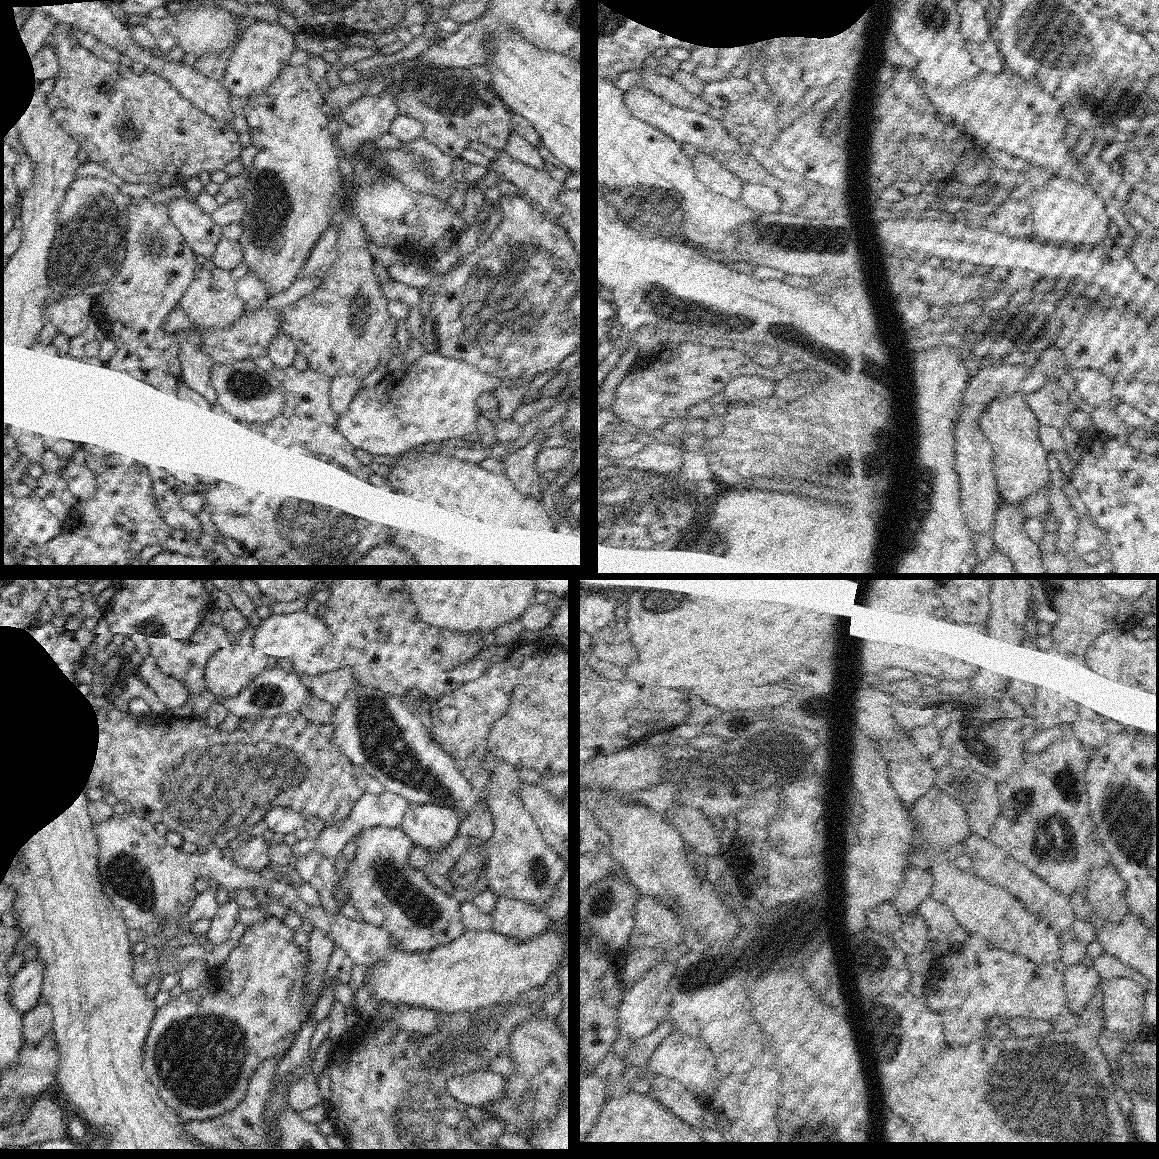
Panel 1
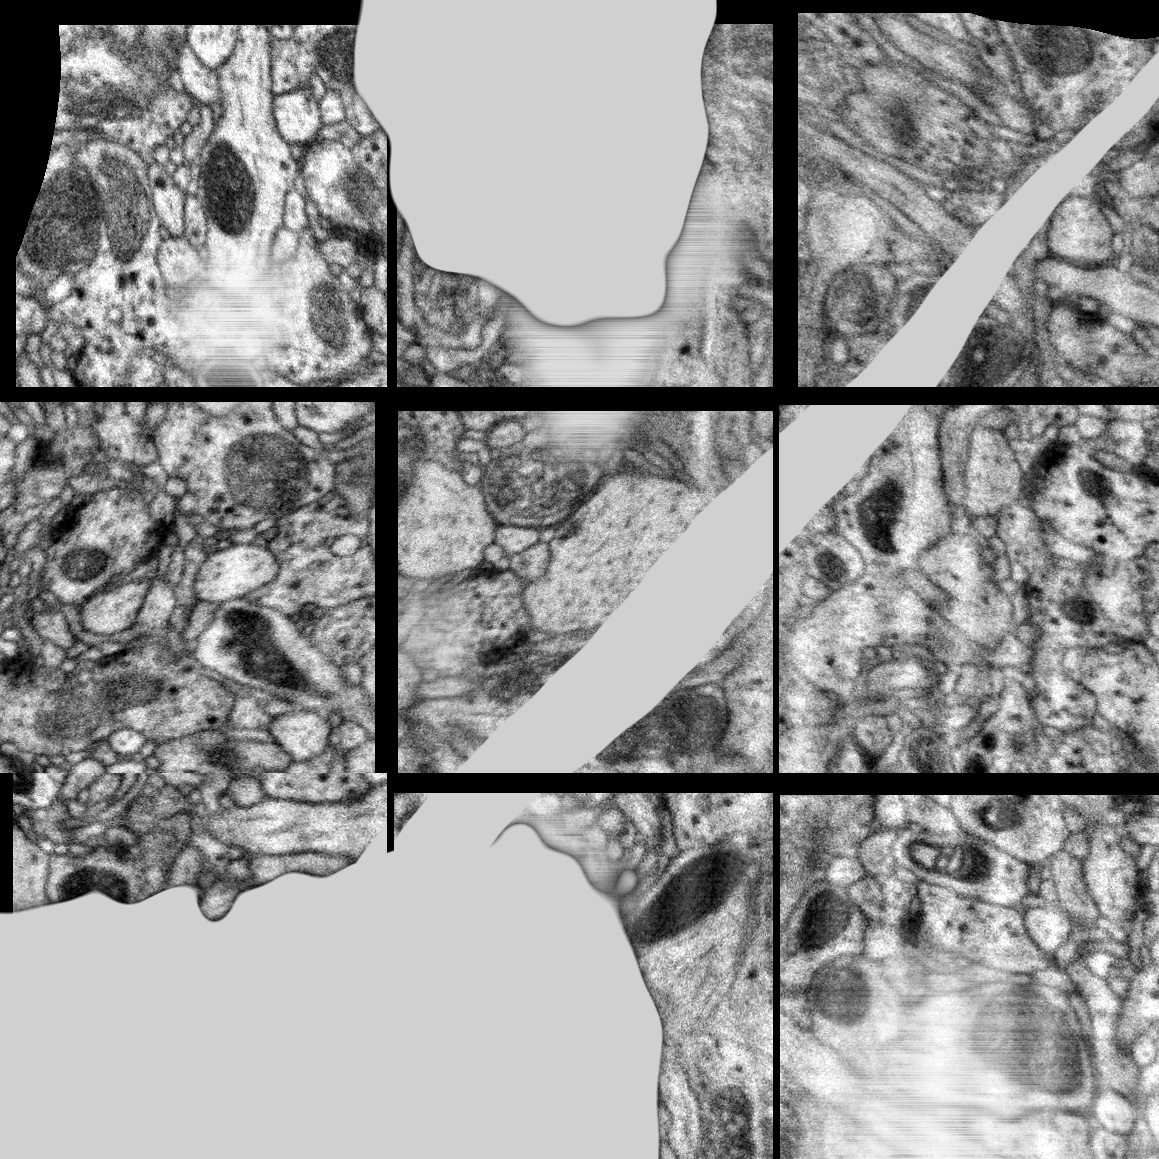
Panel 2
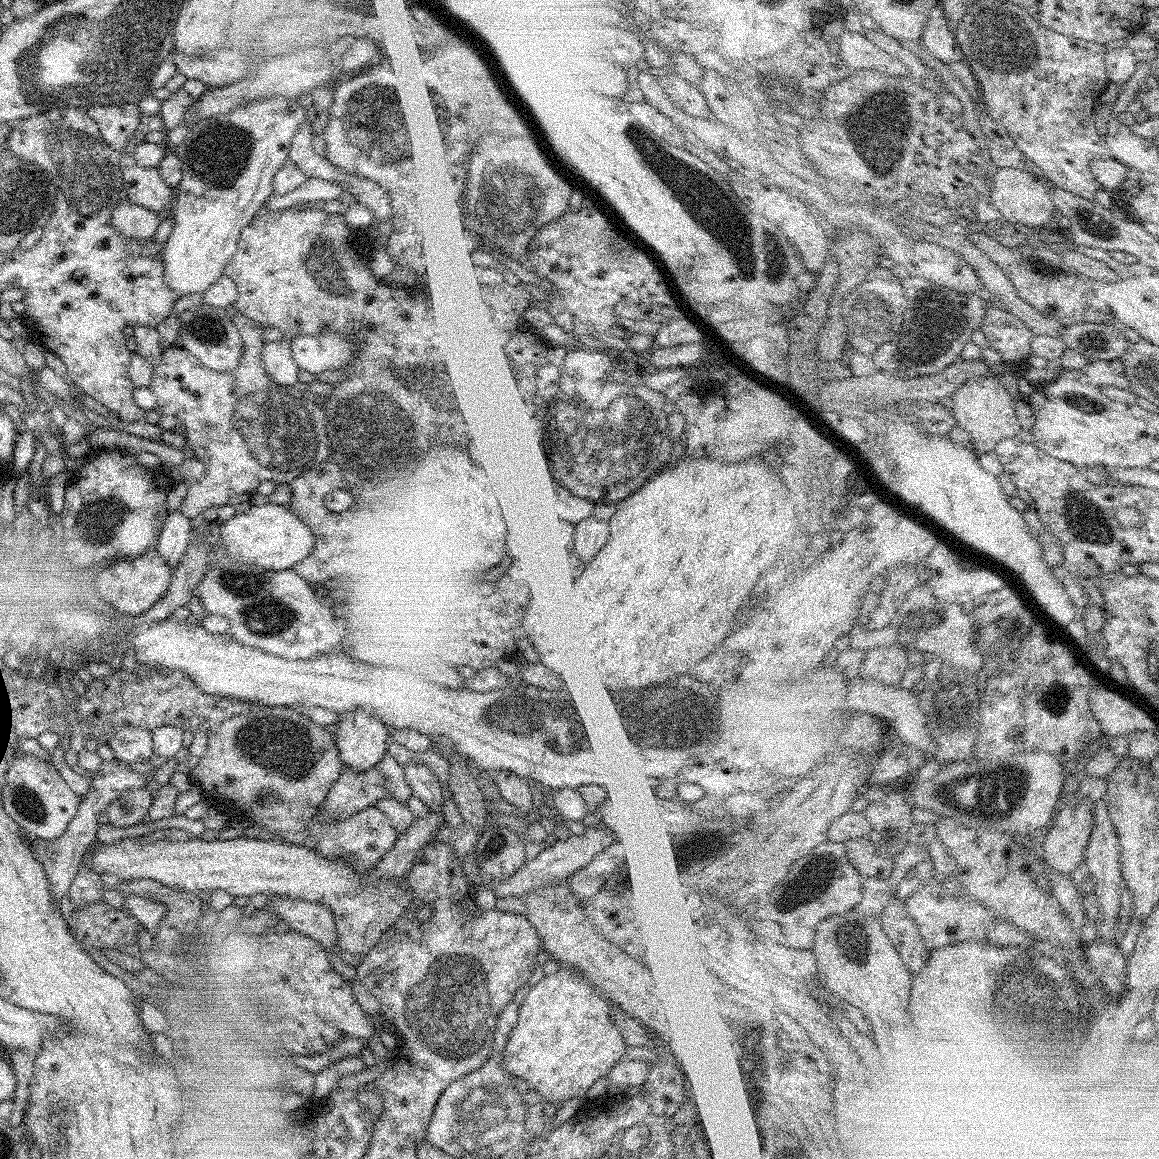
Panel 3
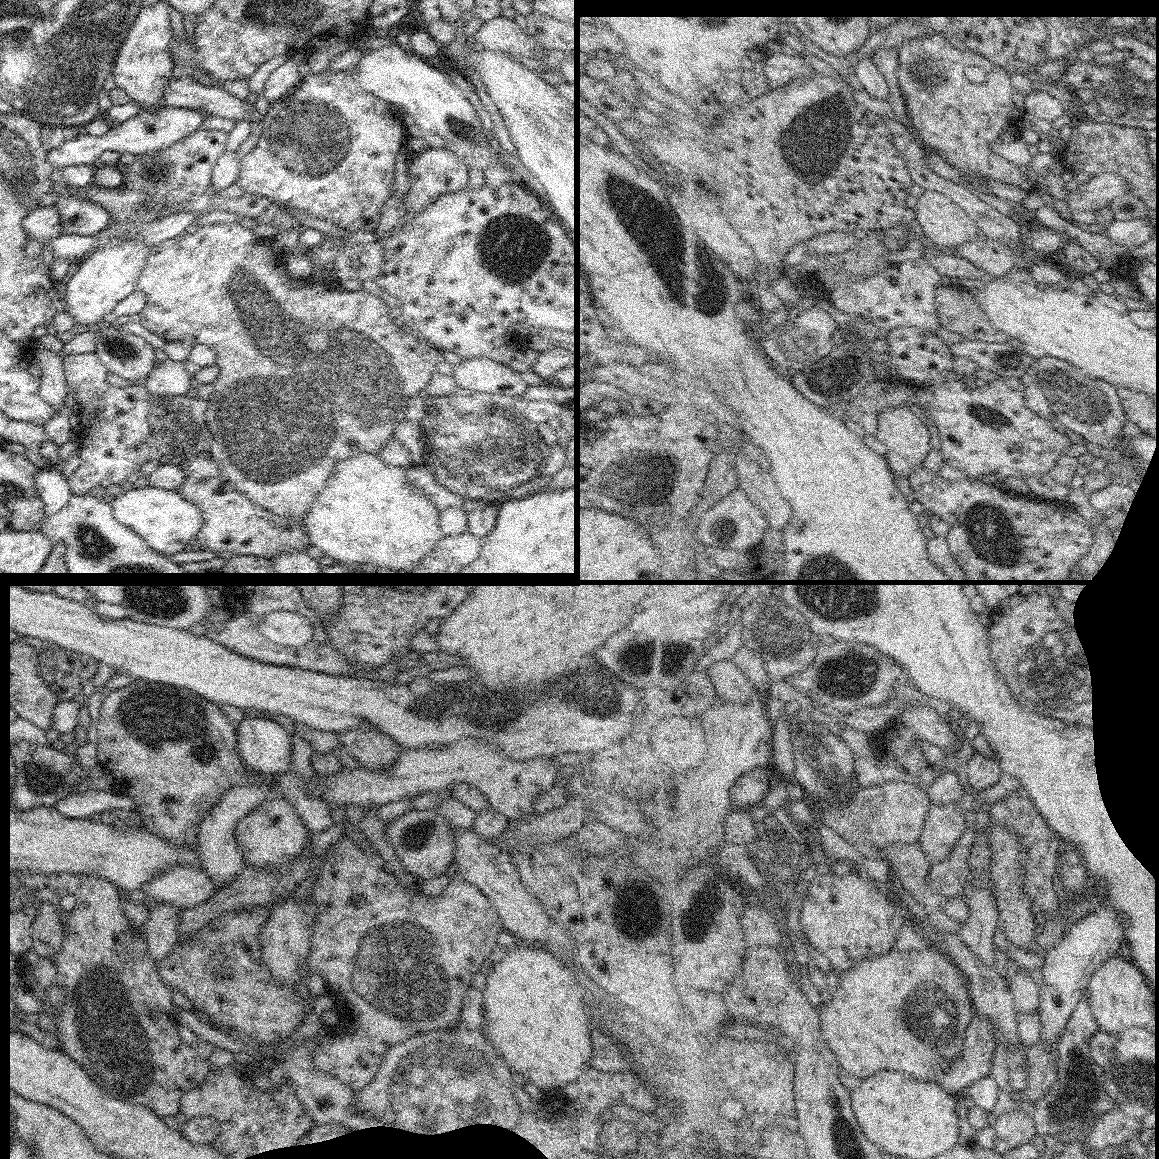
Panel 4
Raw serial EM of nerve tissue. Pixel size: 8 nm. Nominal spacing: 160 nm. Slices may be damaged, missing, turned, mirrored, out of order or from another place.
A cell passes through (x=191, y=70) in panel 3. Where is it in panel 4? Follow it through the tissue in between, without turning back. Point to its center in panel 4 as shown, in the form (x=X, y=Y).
(x=180, y=93)

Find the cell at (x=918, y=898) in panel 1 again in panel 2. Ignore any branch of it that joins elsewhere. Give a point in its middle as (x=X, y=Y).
(x=878, y=852)

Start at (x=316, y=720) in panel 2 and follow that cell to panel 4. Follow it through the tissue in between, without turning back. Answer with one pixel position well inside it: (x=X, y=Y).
(x=265, y=739)

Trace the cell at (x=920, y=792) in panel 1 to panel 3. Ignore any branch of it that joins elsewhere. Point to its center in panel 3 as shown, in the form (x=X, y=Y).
(x=889, y=662)

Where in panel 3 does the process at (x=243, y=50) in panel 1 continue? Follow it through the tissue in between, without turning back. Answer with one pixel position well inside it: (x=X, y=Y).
(x=206, y=13)

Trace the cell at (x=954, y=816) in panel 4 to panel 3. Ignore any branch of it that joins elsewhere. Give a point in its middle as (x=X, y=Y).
(x=1068, y=844)

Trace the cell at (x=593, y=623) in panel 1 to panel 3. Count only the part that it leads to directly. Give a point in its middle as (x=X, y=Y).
(x=562, y=504)

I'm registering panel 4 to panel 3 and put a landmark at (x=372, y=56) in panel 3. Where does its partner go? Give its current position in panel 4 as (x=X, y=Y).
(x=297, y=75)

